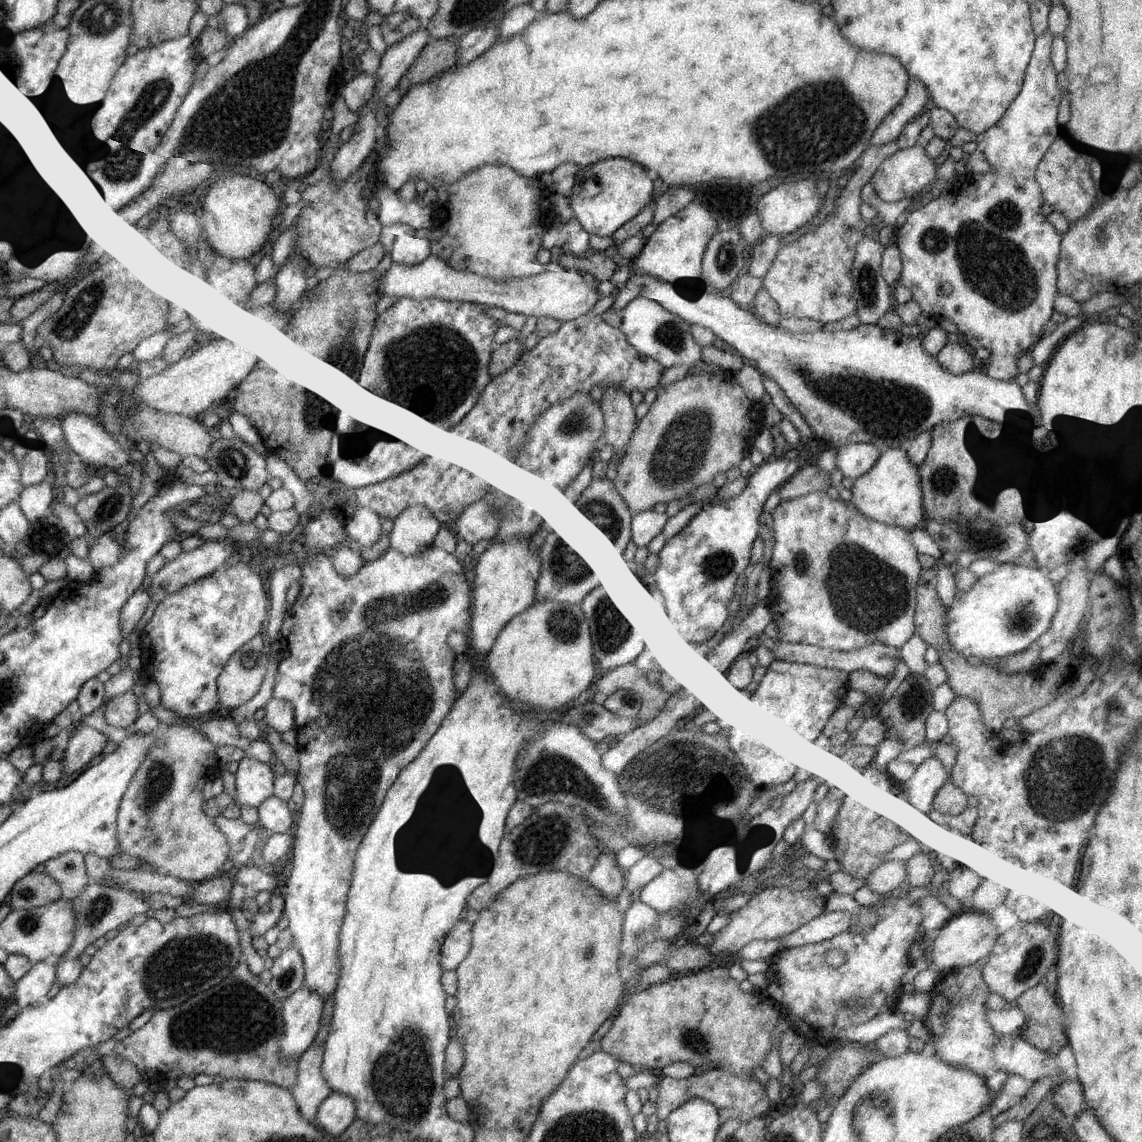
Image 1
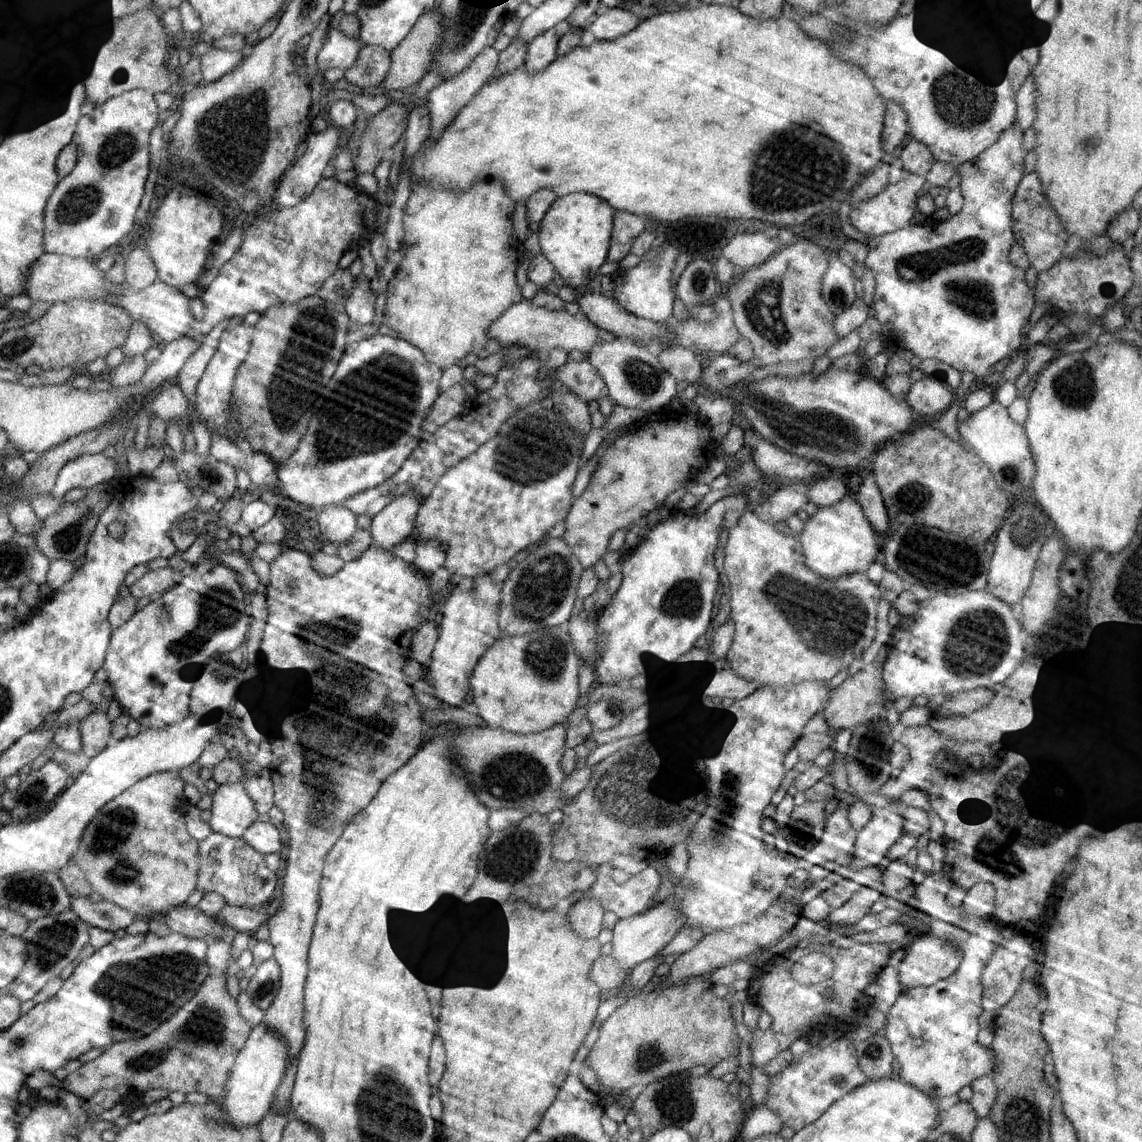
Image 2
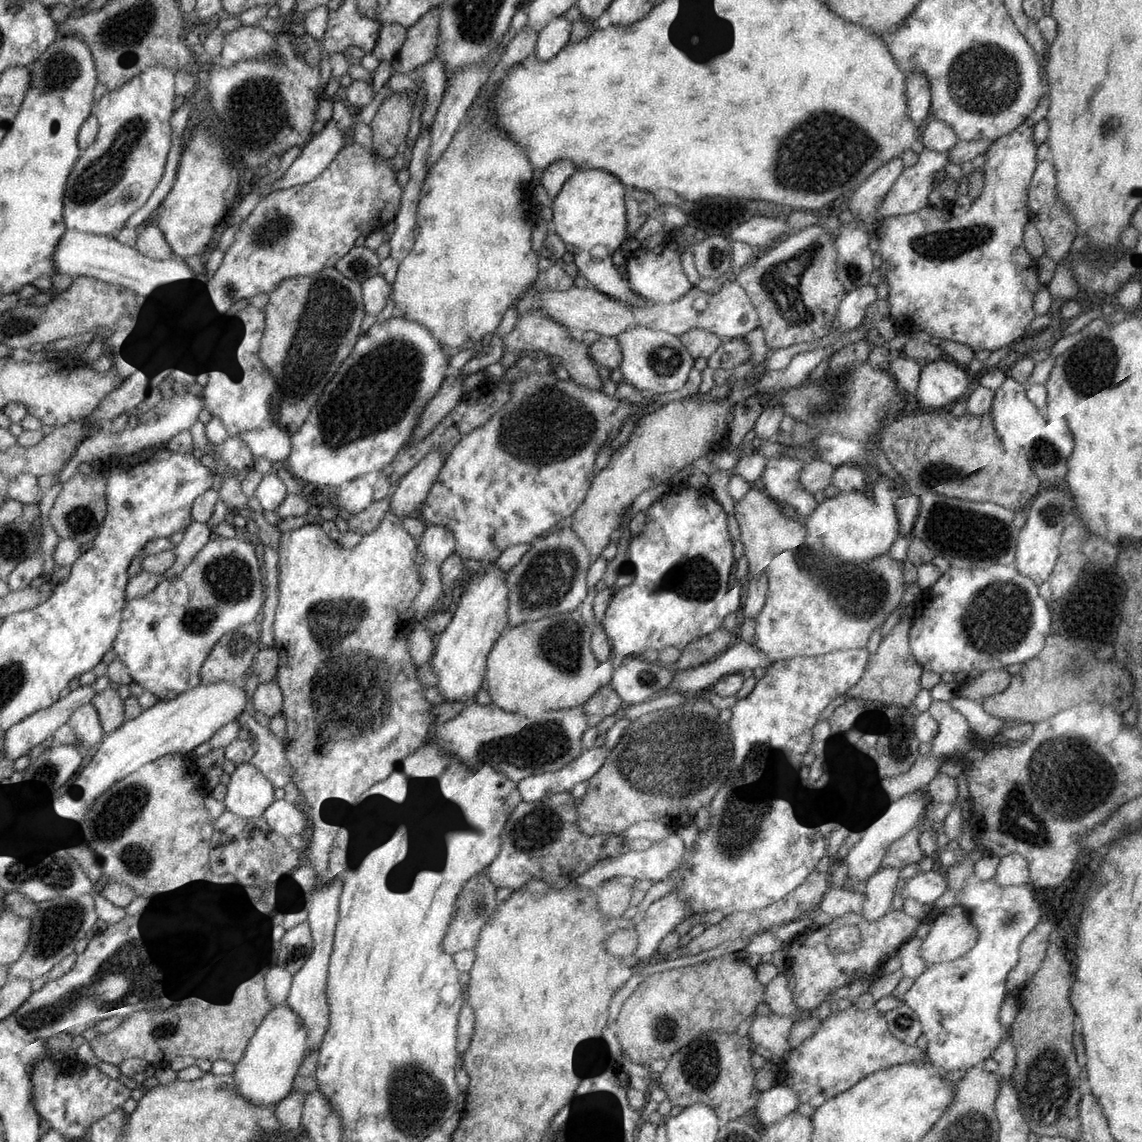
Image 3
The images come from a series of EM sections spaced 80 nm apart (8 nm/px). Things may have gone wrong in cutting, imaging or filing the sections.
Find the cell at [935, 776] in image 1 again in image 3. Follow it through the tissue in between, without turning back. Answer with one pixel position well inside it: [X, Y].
[895, 821]

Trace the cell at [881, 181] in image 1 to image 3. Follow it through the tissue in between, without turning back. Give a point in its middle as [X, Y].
[911, 193]

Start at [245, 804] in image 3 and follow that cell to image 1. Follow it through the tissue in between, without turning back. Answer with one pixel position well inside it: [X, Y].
[255, 780]

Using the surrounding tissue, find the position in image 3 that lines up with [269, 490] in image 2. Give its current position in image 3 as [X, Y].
[284, 468]

